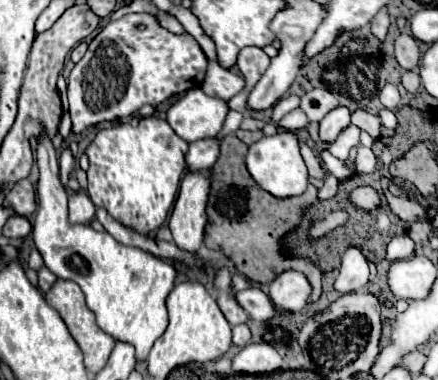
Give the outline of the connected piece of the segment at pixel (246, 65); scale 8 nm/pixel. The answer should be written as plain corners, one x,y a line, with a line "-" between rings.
243,47
239,51
239,57
237,57
237,65
247,81
245,89
241,91
245,97
249,95
249,91
253,89
253,85
259,81
259,77
263,75
267,67
269,67
269,57
263,49
259,47

